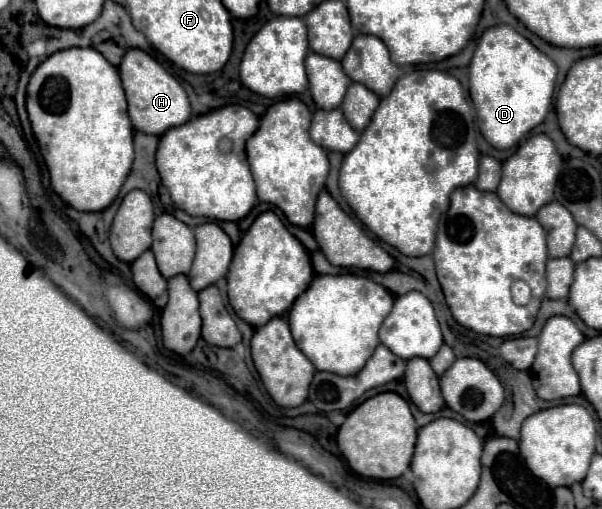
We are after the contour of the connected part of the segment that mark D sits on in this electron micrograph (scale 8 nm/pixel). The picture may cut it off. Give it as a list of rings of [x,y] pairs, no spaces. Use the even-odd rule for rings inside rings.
[[[494,25],[484,31],[468,69],[470,97],[476,107],[478,125],[492,147],[510,149],[518,145],[546,119],[552,105],[558,67],[510,25]]]

